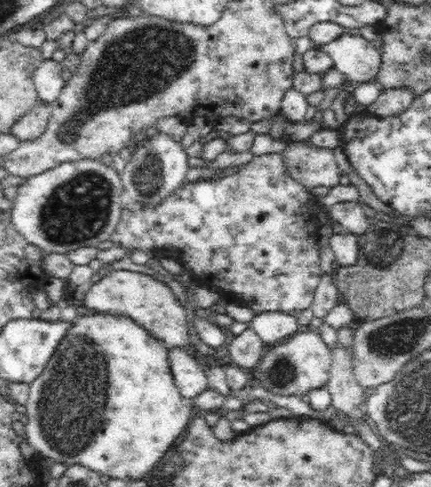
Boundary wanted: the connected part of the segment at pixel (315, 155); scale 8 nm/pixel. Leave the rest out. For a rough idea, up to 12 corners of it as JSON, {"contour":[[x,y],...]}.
{"contour":[[293,140],[278,153],[309,192],[339,185],[332,149]]}

